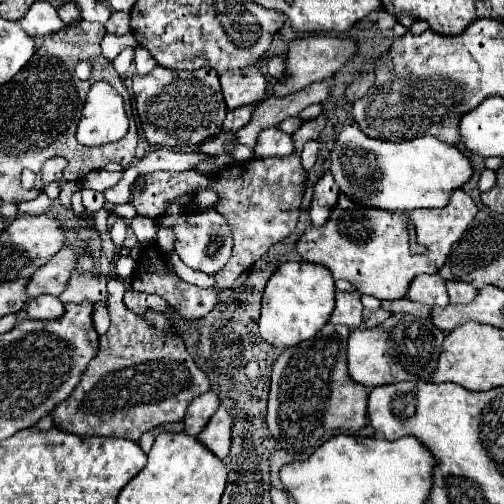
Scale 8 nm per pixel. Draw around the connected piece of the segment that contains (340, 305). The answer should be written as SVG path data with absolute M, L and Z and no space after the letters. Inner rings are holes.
M336 291L336 307L330 315L330 321L334 325L346 325L350 329L356 329L362 325L362 303L360 293L346 293Z

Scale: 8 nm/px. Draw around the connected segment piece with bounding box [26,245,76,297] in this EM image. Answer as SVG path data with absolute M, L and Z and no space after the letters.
M72 245L60 249L46 265L38 267L38 271L30 277L26 285L28 297L38 297L42 293L60 295L66 287L66 281L70 279L70 271L76 263L76 251Z

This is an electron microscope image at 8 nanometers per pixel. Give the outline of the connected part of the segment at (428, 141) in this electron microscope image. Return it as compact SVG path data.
M356 123L344 127L330 153L330 173L340 191L350 199L382 209L418 209L444 207L450 191L462 187L470 175L470 161L452 145L424 135L412 141L390 143L366 137Z

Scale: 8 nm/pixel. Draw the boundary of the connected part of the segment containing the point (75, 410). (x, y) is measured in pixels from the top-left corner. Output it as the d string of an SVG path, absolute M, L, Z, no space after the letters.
M118 257L118 279L108 281L110 329L100 337L100 351L88 363L80 385L54 411L54 425L78 435L124 437L138 441L142 433L156 425L182 421L194 397L210 391L208 375L192 361L180 337L158 333L140 315L134 315L124 303L126 283L120 277L132 275L136 261Z

